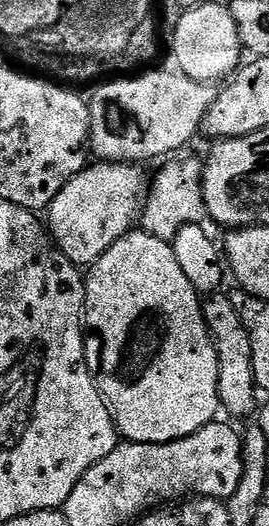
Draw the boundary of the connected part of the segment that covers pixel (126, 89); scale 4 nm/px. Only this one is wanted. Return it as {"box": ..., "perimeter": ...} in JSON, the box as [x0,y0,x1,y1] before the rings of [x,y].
{"box":[93,71,216,163],"perimeter":[[[143,71],[138,75],[128,76],[126,79],[108,80],[94,90],[95,137],[93,139],[93,154],[99,161],[148,163],[147,161],[153,160],[154,157],[167,159],[178,154],[178,149],[185,148],[195,136],[200,136],[209,107],[215,102],[216,86],[205,81],[195,81],[189,75],[183,74],[182,77],[179,73],[147,72],[151,71]]]}

